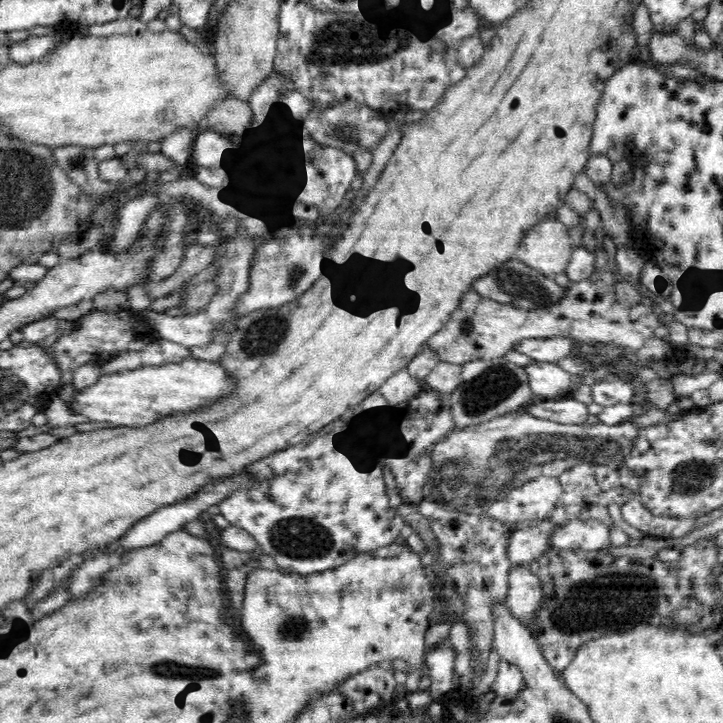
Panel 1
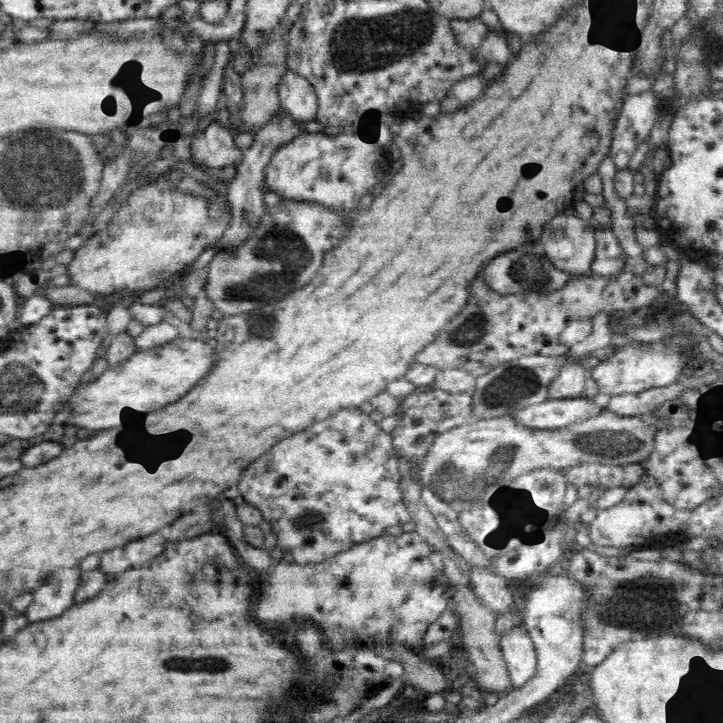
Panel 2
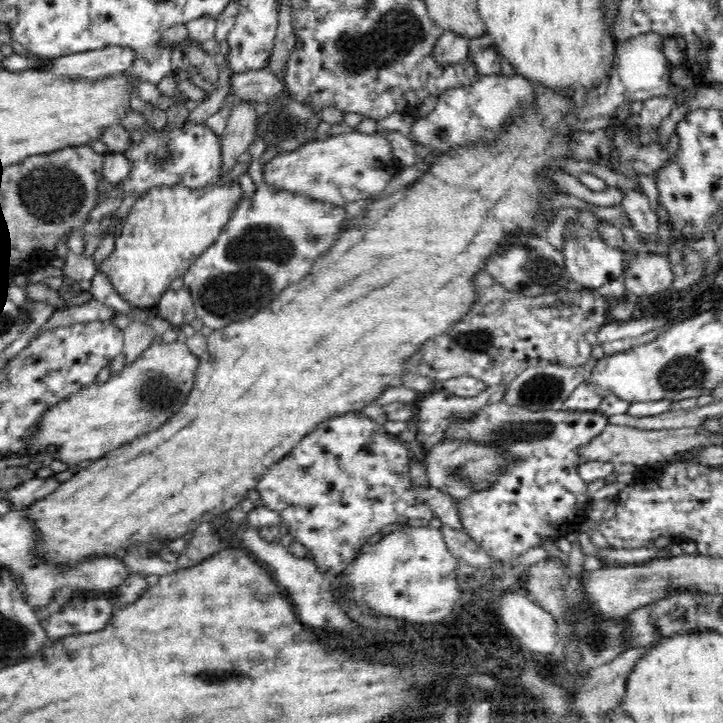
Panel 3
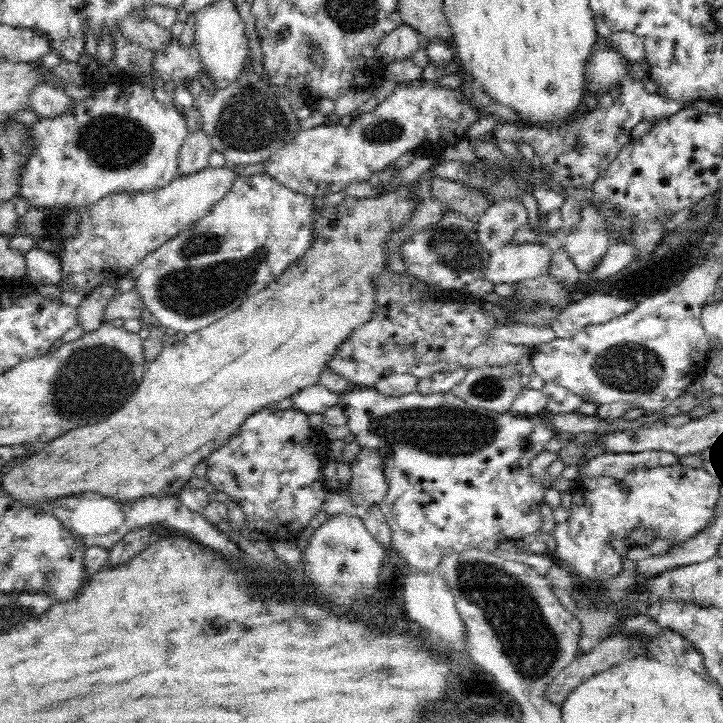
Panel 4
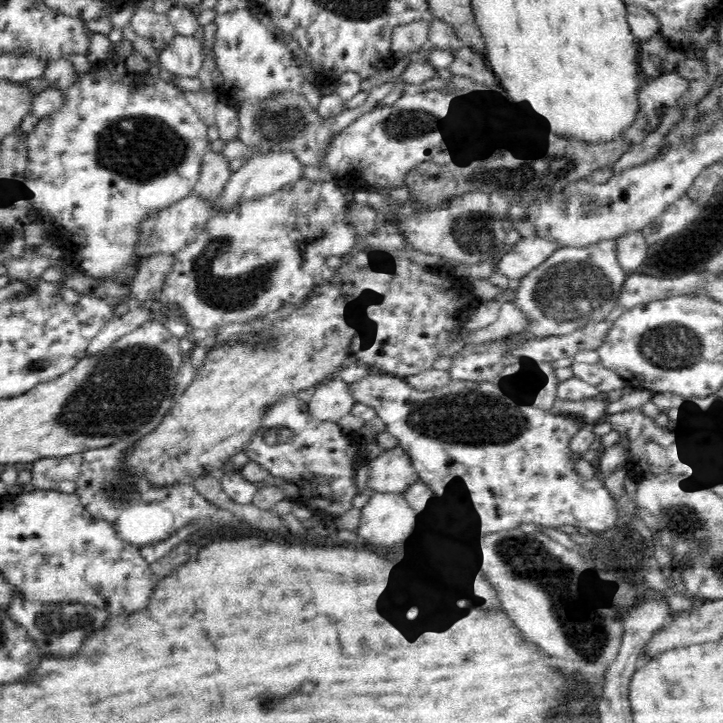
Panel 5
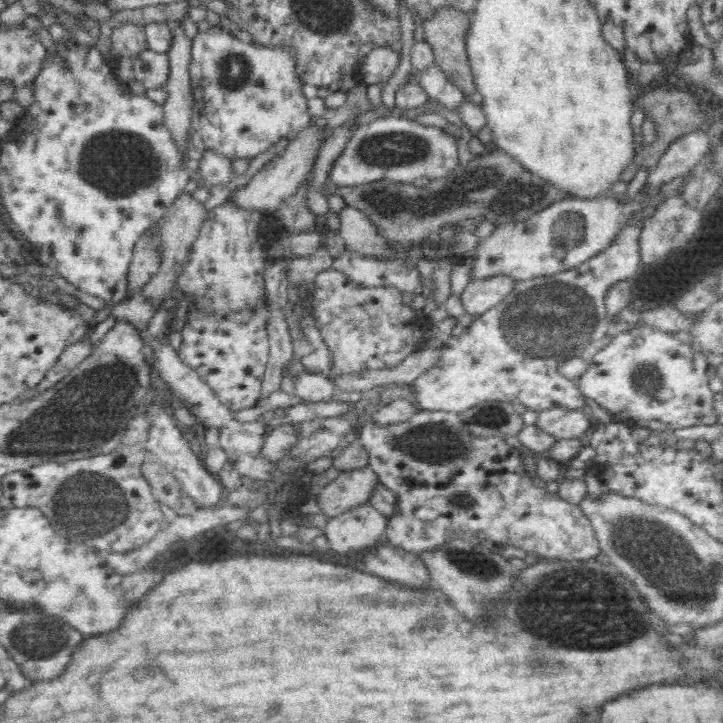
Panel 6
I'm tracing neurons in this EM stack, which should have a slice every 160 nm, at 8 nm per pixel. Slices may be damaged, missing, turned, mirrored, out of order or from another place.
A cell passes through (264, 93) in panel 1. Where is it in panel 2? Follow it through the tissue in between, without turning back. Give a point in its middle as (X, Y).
(245, 192)

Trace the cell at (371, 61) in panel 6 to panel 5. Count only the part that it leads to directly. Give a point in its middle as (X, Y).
(411, 38)

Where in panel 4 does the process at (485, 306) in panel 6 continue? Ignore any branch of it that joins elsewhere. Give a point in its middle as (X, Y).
(513, 263)

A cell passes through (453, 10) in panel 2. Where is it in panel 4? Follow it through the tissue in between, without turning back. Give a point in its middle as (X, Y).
(422, 2)

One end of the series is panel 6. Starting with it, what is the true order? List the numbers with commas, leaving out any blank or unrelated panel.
6, 5, 4, 3, 2, 1

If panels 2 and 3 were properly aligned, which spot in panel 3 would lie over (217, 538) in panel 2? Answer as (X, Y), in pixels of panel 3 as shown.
(231, 549)

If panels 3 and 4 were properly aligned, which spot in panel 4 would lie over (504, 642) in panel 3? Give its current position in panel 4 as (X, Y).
(437, 653)

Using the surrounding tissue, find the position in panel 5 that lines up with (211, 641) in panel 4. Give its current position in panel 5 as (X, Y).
(264, 638)

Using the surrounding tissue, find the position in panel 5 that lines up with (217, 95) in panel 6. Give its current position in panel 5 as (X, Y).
(236, 78)

